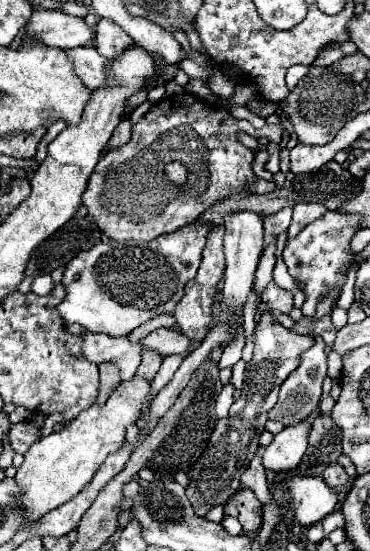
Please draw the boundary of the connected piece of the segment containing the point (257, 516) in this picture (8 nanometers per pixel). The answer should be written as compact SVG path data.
M243 489L225 505L225 515L237 517L245 533L257 533L261 527L261 503L251 489Z

